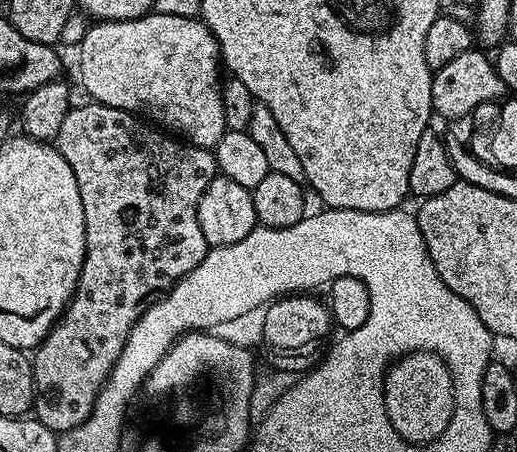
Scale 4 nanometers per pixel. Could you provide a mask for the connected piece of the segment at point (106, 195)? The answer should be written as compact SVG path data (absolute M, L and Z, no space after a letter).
M86 101L83 107L71 106L64 125L60 125L56 146L64 161L72 165L72 173L76 173L76 185L84 205L86 256L70 306L32 352L32 415L49 431L71 431L90 416L138 318L178 280L192 273L206 256L208 248L204 233L200 233L198 206L204 189L208 189L214 176L219 174L213 150L191 147L185 141L169 139L161 135L166 133L153 129L158 130L137 114L93 101Z

